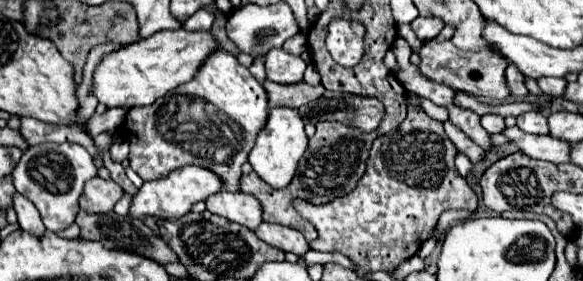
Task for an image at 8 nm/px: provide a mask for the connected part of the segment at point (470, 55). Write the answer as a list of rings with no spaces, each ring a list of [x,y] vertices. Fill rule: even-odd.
[[[425,41],[423,47],[419,49],[419,59],[421,63],[417,65],[419,73],[423,77],[427,77],[429,81],[441,83],[451,87],[453,91],[463,91],[463,93],[471,93],[477,97],[489,97],[489,99],[497,99],[503,101],[511,95],[507,83],[505,83],[505,67],[507,67],[507,59],[501,57],[499,53],[495,53],[493,49],[479,49],[479,51],[463,51],[457,49],[451,41]]]

